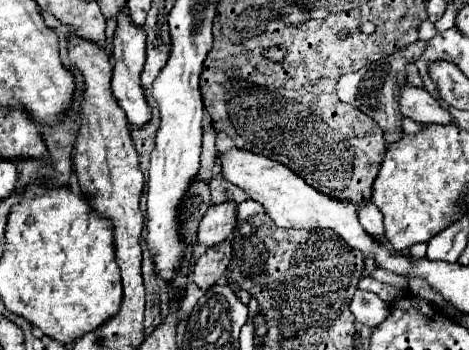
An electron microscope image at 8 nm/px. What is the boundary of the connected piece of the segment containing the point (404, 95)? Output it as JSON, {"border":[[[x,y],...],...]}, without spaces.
{"border":[[[404,85],[398,95],[400,113],[418,123],[452,123],[450,113],[446,113],[440,103],[422,87]]]}

